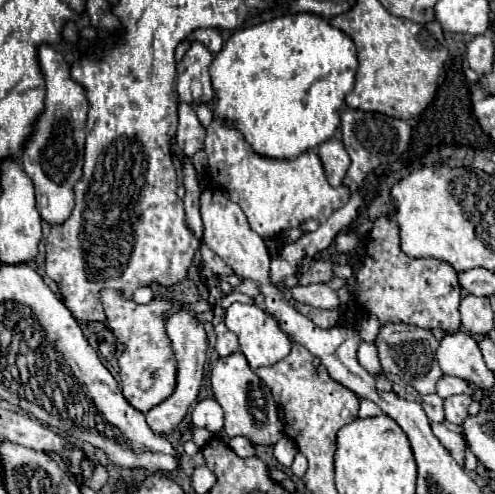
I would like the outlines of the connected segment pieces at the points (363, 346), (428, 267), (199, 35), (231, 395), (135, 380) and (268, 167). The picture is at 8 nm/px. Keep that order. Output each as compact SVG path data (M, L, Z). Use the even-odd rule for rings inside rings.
M362 342L357 350L358 362L370 373L377 374L382 371L378 359L377 348L374 343Z
M376 219L364 263L356 271L356 291L352 291L348 285L340 287L336 291L340 299L336 309L316 309L299 302L295 302L294 307L324 329L336 327L342 317L350 315L360 305L366 313L376 315L380 325L408 323L430 331L442 329L446 333L456 333L460 329L458 305L462 301L462 287L456 271L452 271L452 267L446 263L436 263L434 259L408 259L408 255L400 251L398 243L400 239L392 219Z
M200 29L200 31L194 31L192 33L192 39L206 45L210 53L218 53L220 47L222 47L222 35L218 29Z
M232 353L224 359L220 359L212 367L212 391L214 399L224 409L224 431L228 437L246 437L250 443L260 447L274 447L284 431L282 421L278 417L278 405L272 399L272 393L268 387L260 381L260 377L248 367L248 361L242 353Z
M102 291L100 299L104 303L108 329L114 333L116 341L126 345L126 351L118 359L122 395L136 411L148 413L172 393L172 387L176 387L176 359L172 359L172 349L162 319L164 311L170 309L170 301L164 297L154 297L150 305L138 305L122 299L116 291Z
M216 119L206 127L204 151L208 153L208 169L214 177L211 179L213 186L228 193L230 201L240 205L240 209L248 217L250 227L264 239L278 237L280 233L310 219L324 223L350 199L350 189L346 185L328 185L322 163L314 151L304 151L300 157L290 161L260 157L250 151L240 131Z

